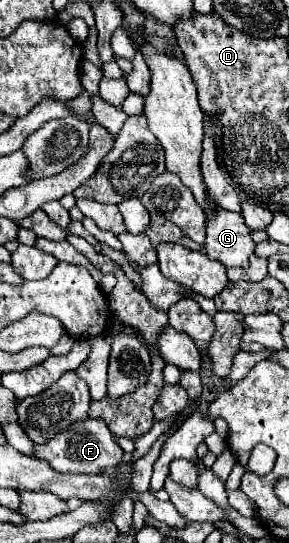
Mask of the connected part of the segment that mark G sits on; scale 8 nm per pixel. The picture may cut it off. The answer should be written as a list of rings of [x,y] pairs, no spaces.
[[[230,211],[214,213],[206,223],[206,255],[214,261],[220,261],[224,267],[246,267],[250,255],[254,253],[256,243],[250,237],[250,229],[244,223],[244,217]]]

